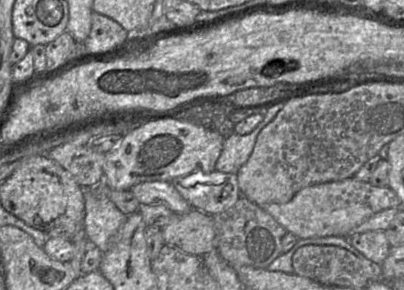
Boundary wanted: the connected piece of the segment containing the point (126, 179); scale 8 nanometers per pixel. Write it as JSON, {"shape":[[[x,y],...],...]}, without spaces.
{"shape":[[[181,119],[148,120],[123,136],[105,153],[104,182],[118,191],[147,181],[171,181],[194,172],[212,172],[225,137],[217,131]]]}

